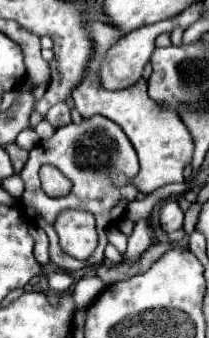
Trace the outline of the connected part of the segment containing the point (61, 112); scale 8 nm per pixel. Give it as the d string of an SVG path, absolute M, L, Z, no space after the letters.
M57 103L47 111L45 119L57 129L57 127L63 127L63 125L71 123L71 111L69 111L67 103Z

